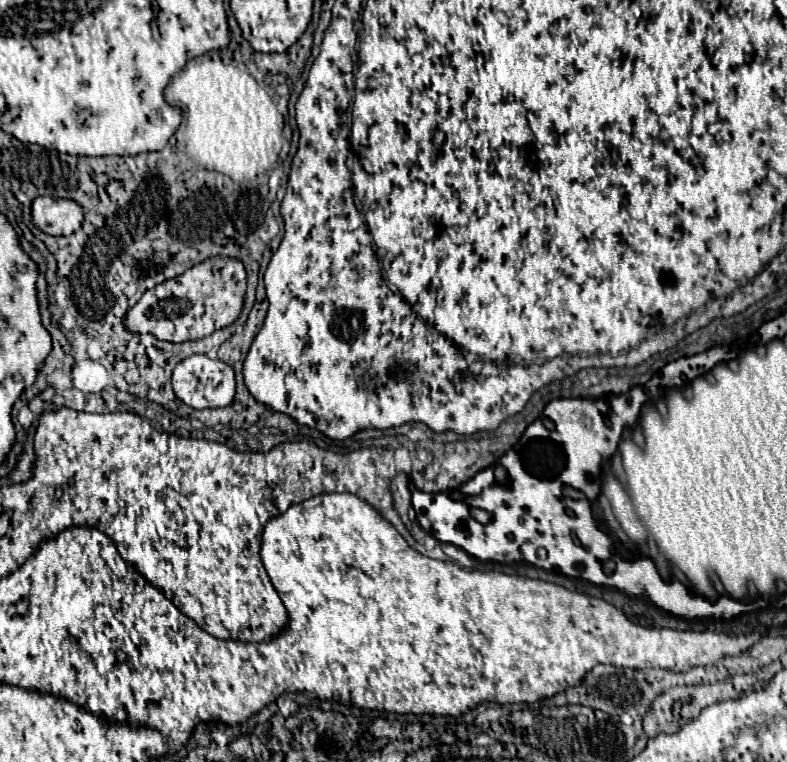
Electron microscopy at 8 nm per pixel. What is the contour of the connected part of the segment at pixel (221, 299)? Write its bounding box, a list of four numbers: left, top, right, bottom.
[122,258,246,342]

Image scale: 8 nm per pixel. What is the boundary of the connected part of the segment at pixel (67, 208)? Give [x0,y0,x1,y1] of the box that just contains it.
[32,196,82,236]

